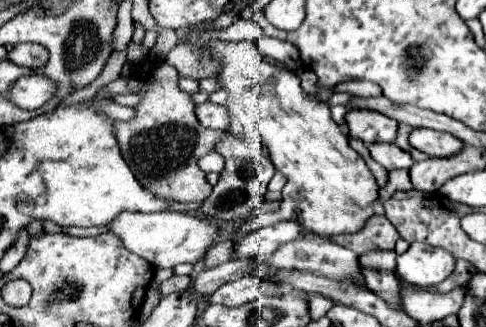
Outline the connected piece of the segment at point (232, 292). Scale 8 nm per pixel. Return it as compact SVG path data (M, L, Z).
M249 274L249 276L243 276L235 282L223 284L221 288L217 288L217 292L213 292L207 298L207 302L231 308L231 306L241 306L245 302L257 300L261 296L275 296L281 292L283 292L281 284L277 284L277 282L269 284L269 282L263 282L263 280L255 278L253 274Z

